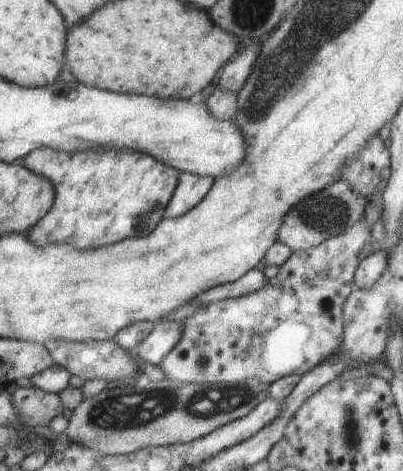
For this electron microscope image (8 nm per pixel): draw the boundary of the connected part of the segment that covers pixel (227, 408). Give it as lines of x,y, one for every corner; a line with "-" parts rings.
142,375
136,384
106,389
91,399
83,400
74,409
65,434
71,444
83,445
103,454
129,454
150,446
171,446
186,443
206,437
215,429
248,415
269,397
270,386
271,384
264,383
258,378
247,379
243,382
209,385
168,379
151,381
147,376

